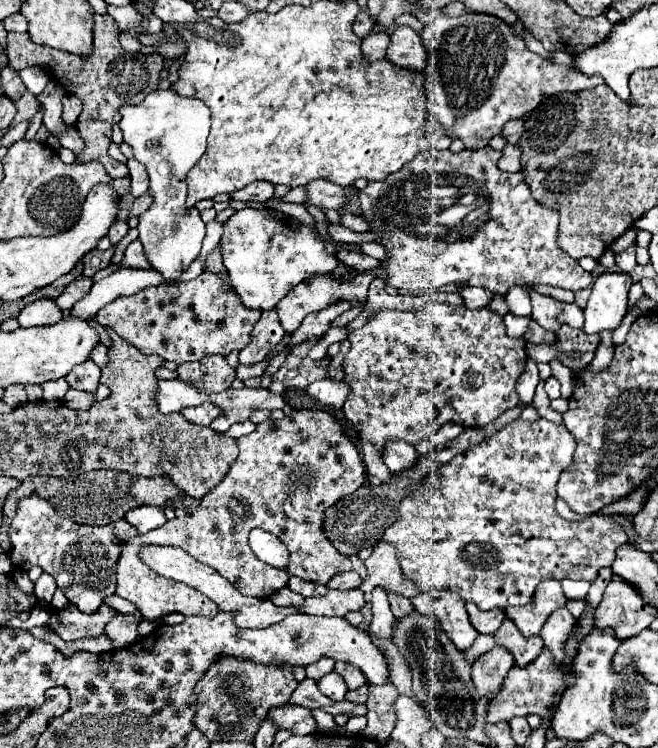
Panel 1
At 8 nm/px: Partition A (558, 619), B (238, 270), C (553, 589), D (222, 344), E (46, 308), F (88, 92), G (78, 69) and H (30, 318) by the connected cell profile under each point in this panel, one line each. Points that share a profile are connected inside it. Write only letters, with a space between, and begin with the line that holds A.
A
B
C
D
E H
F G

